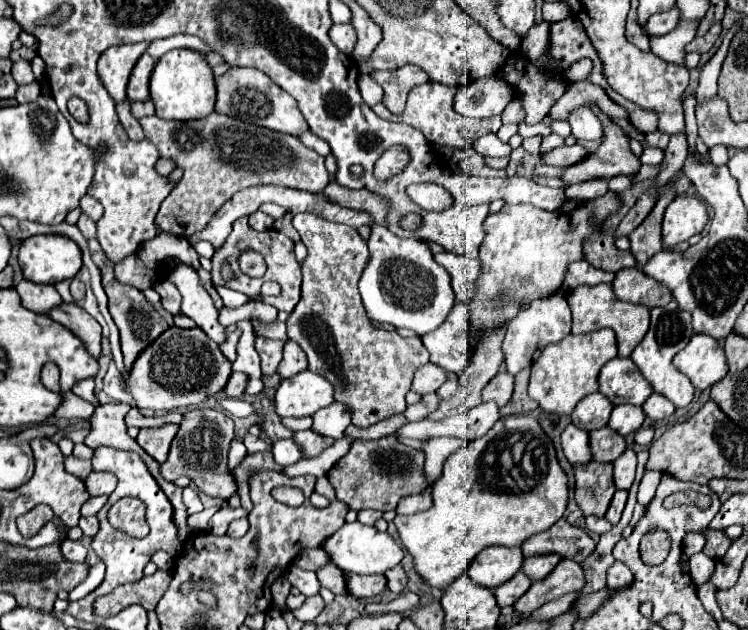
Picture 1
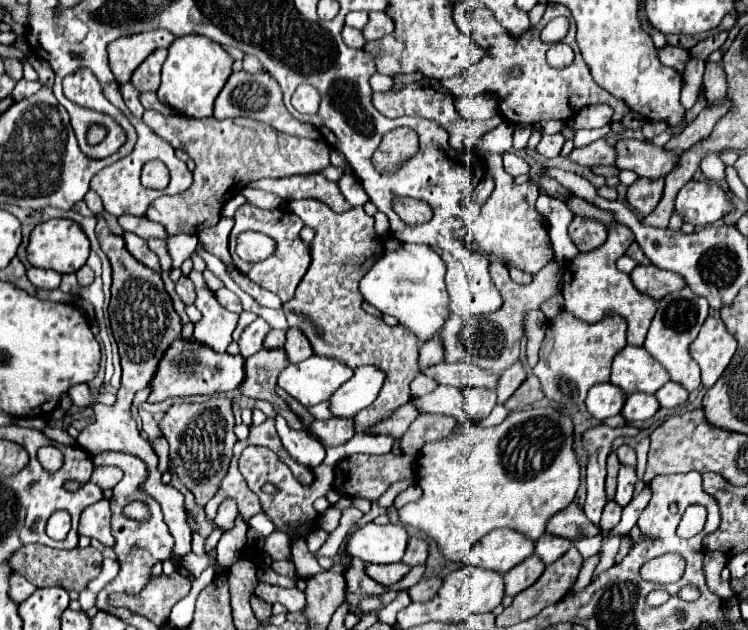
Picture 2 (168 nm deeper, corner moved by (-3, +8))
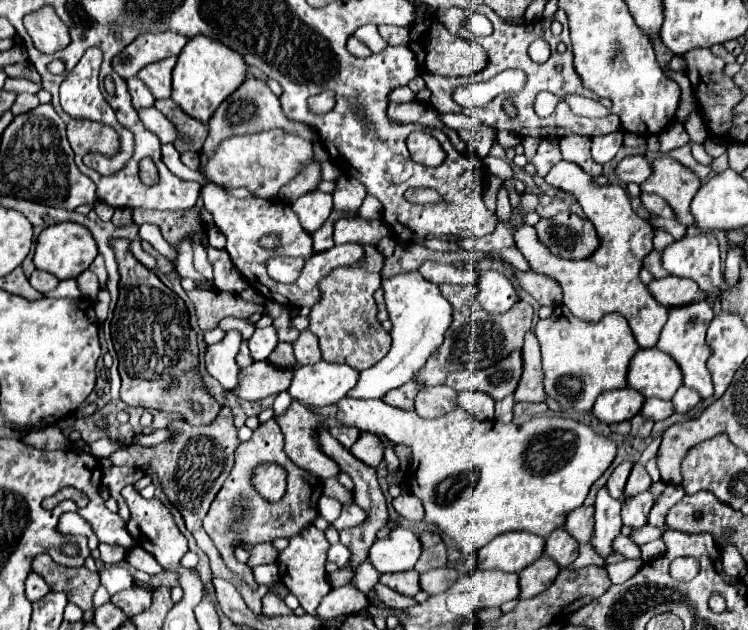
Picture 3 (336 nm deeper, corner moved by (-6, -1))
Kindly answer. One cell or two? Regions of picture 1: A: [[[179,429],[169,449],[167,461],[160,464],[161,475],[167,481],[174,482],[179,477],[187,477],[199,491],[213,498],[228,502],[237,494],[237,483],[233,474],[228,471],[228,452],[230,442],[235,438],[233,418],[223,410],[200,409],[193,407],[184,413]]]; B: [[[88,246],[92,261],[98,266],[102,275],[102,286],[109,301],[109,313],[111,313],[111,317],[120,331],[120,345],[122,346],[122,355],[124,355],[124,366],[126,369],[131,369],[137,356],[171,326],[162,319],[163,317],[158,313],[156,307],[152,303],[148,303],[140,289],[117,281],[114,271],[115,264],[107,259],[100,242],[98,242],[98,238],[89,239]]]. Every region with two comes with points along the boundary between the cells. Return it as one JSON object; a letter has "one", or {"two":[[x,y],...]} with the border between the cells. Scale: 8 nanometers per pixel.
{"A":"one","B":"one"}

